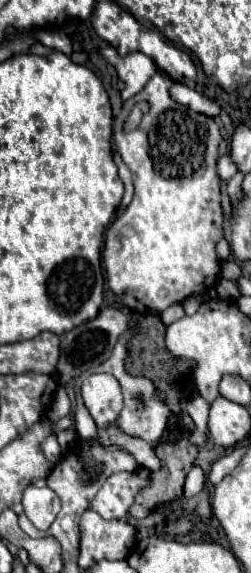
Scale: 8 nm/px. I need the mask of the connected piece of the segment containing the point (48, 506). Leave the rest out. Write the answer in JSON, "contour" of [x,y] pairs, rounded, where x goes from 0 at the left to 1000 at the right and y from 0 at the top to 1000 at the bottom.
{"contour":[[[147,848],[100,852],[92,887],[100,887],[108,904],[131,911],[139,921],[187,925],[211,914],[211,908],[227,901],[211,890],[219,869],[227,869],[227,862],[187,848],[179,852],[147,852]]]}

